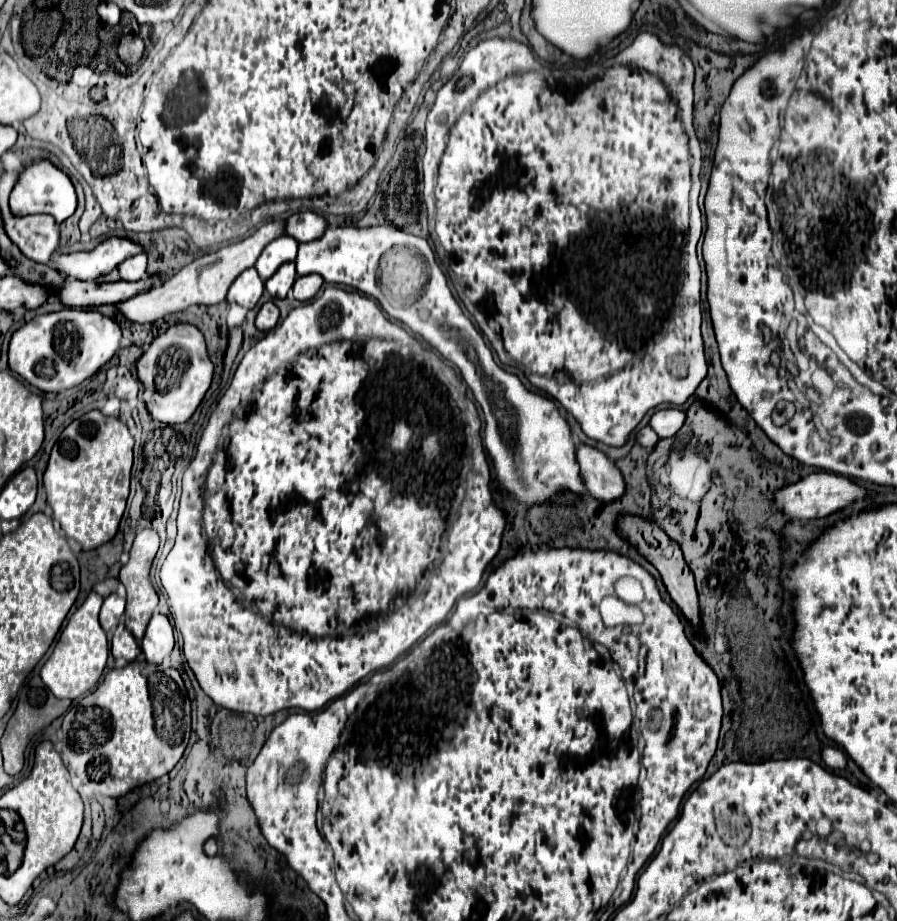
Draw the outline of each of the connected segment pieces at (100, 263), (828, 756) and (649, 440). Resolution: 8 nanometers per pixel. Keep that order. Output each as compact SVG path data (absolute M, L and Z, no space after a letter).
M108 238L98 244L92 252L74 252L74 254L52 254L54 268L66 276L76 280L96 280L112 272L118 262L124 262L128 256L140 254L142 248L128 238Z
M828 748L826 752L822 752L822 760L830 768L846 768L846 756L838 748Z
M646 426L646 428L642 428L642 430L638 432L638 442L640 442L644 448L650 448L650 450L652 450L658 440L660 440L658 434L656 434L650 426Z

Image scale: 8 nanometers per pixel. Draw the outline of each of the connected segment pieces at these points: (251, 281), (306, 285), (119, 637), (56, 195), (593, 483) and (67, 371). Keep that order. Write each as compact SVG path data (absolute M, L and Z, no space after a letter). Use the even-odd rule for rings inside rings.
M248 268L248 270L244 270L244 272L232 282L226 300L228 300L228 302L236 302L236 304L240 304L240 306L244 306L244 308L254 308L256 302L258 302L260 296L262 296L262 292L264 292L264 282L262 282L262 278L258 276L256 268Z
M318 274L300 276L300 278L296 278L294 288L292 288L294 290L294 298L300 300L300 302L308 302L308 300L312 300L318 294L322 284L324 284L324 280Z
M118 624L112 636L112 654L118 662L132 662L136 660L136 656L140 654L140 646L134 640L134 636L130 634L130 630L126 630L124 624Z
M36 160L36 162L30 162L28 166L24 166L22 178L18 180L18 186L14 186L8 204L10 204L10 212L14 216L50 214L58 224L62 224L76 210L76 192L74 192L70 178L62 170L58 170L48 160Z
M582 444L578 446L576 458L592 498L600 500L602 504L610 504L624 496L626 492L624 478L616 468L616 464L606 458L606 454Z
M64 308L36 316L12 334L8 348L8 366L28 384L42 392L60 392L74 388L102 368L120 349L120 326L94 310ZM74 330L80 332L80 350L74 356Z

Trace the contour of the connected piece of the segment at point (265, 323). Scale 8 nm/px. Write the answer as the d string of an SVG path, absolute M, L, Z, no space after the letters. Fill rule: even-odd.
M266 302L256 316L256 328L262 332L270 332L278 324L278 316L280 316L280 312L274 306L274 302Z

